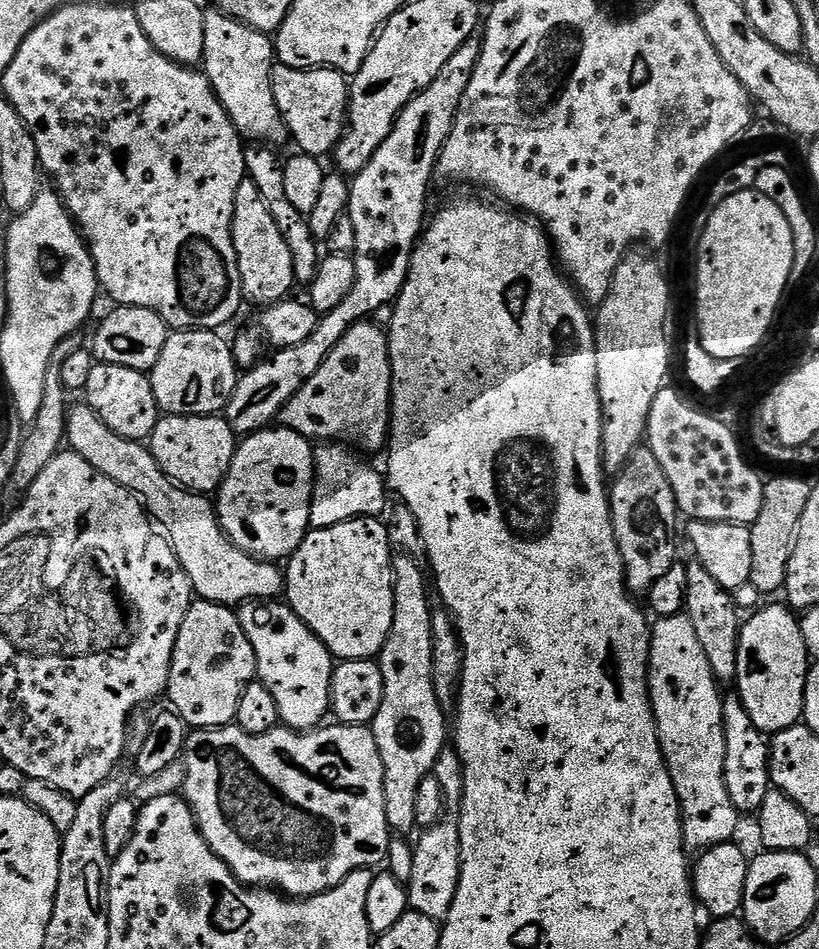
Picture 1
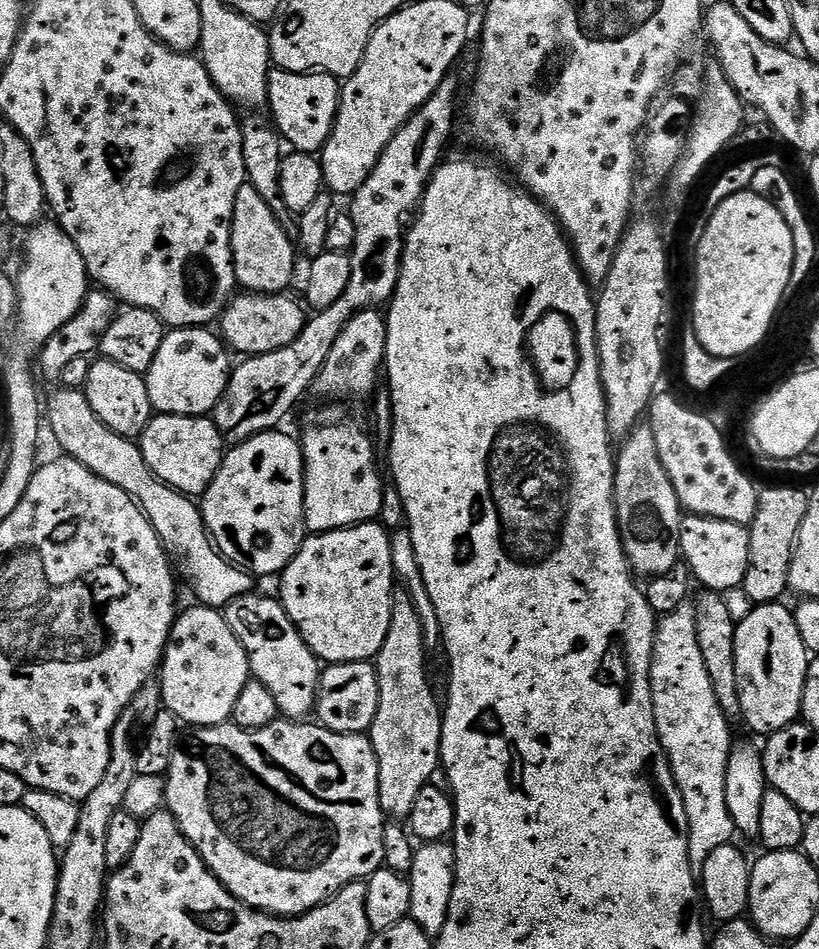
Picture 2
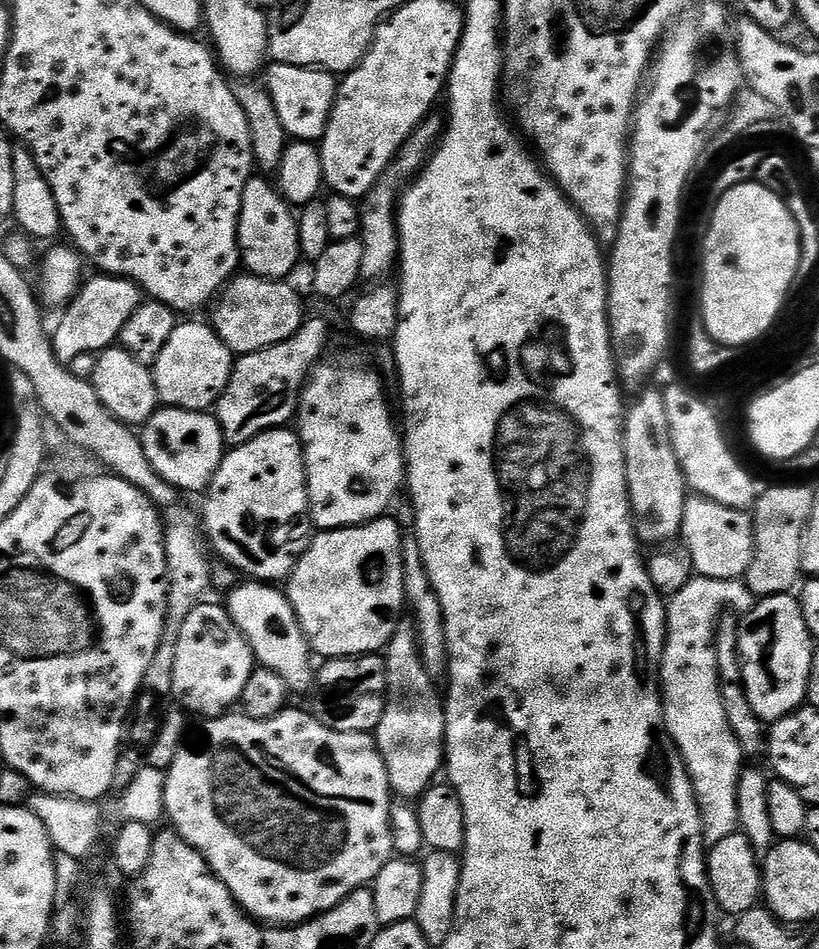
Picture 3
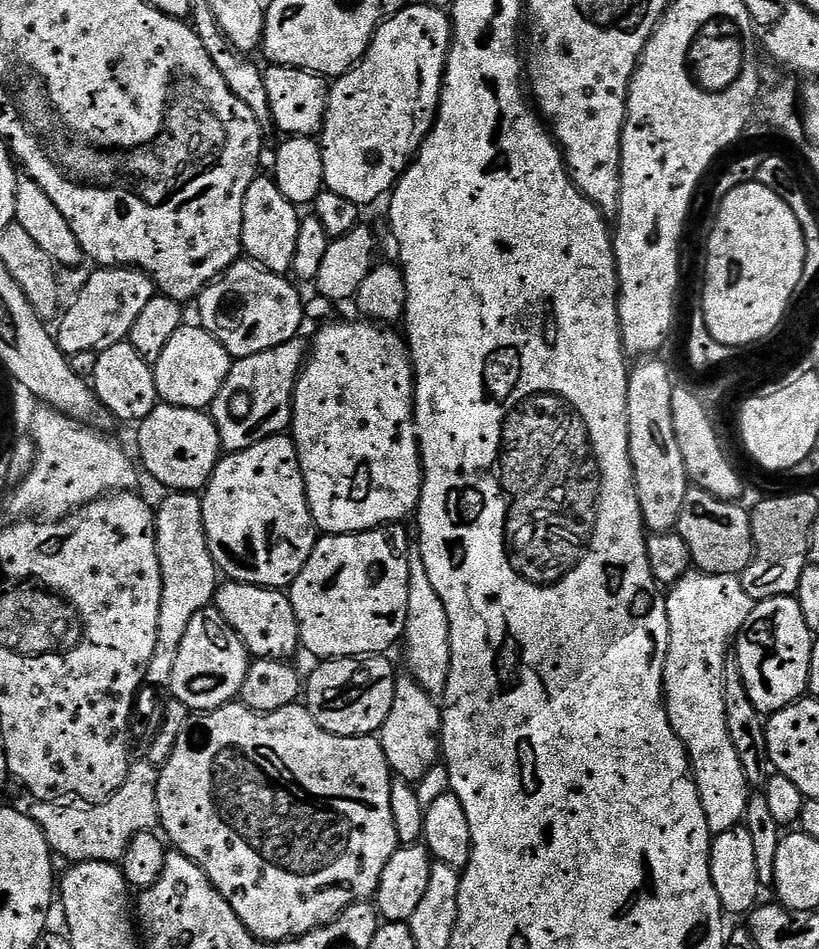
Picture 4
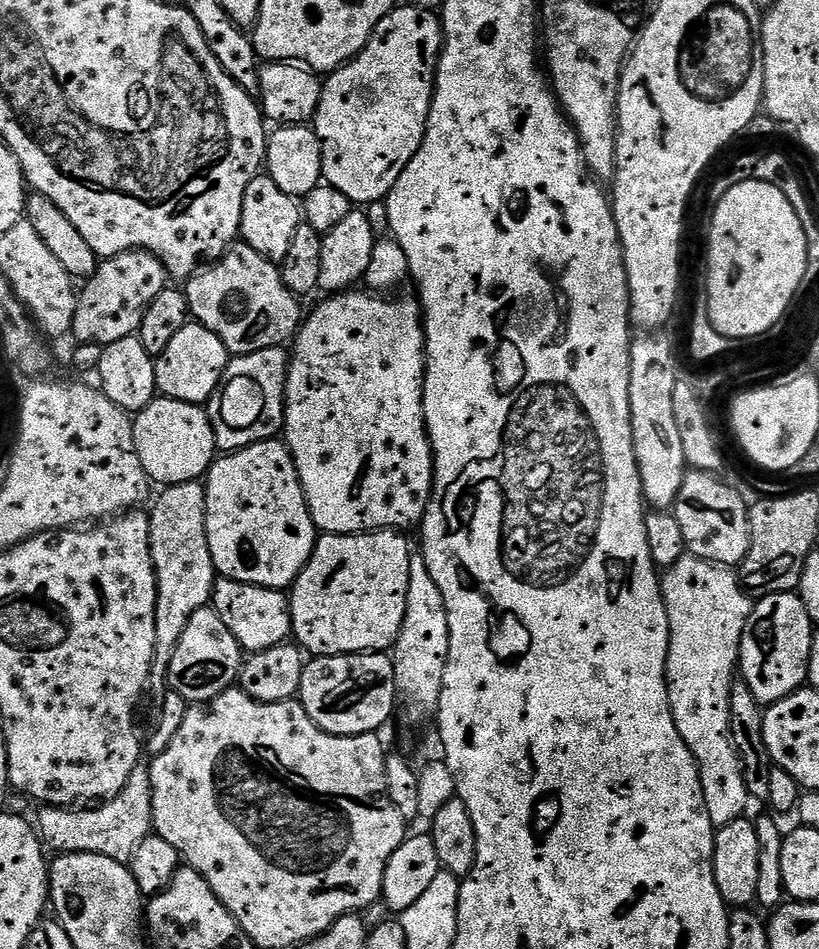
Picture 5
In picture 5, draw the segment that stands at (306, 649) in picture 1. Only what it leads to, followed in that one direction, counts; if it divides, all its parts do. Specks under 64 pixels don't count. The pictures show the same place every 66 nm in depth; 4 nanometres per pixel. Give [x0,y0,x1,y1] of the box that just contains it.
[210,578,292,653]

